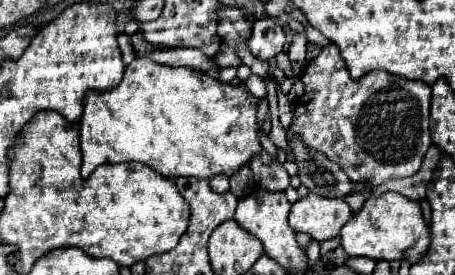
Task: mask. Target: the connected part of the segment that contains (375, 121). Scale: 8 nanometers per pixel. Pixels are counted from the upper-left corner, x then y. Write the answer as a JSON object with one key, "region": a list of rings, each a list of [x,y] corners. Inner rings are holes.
{"region":[[[334,43],[322,47],[320,55],[304,65],[300,81],[304,83],[304,95],[294,101],[294,121],[288,131],[288,139],[300,137],[308,149],[320,151],[330,161],[338,163],[354,183],[380,185],[388,179],[400,179],[418,173],[422,159],[432,145],[428,129],[432,93],[430,85],[422,81],[408,81],[386,71],[370,71],[362,79],[354,81]]]}

